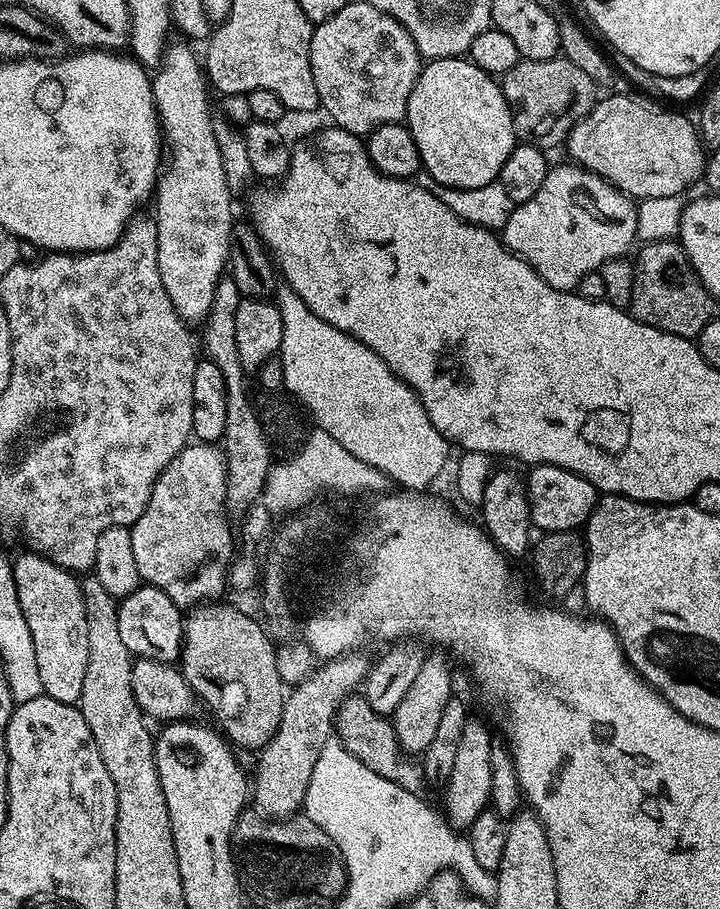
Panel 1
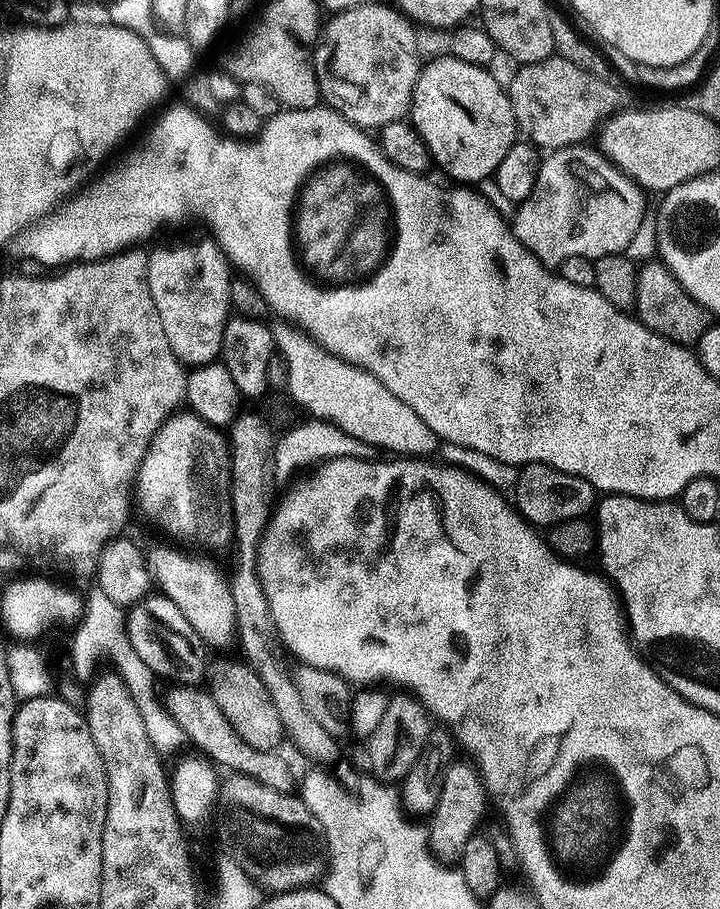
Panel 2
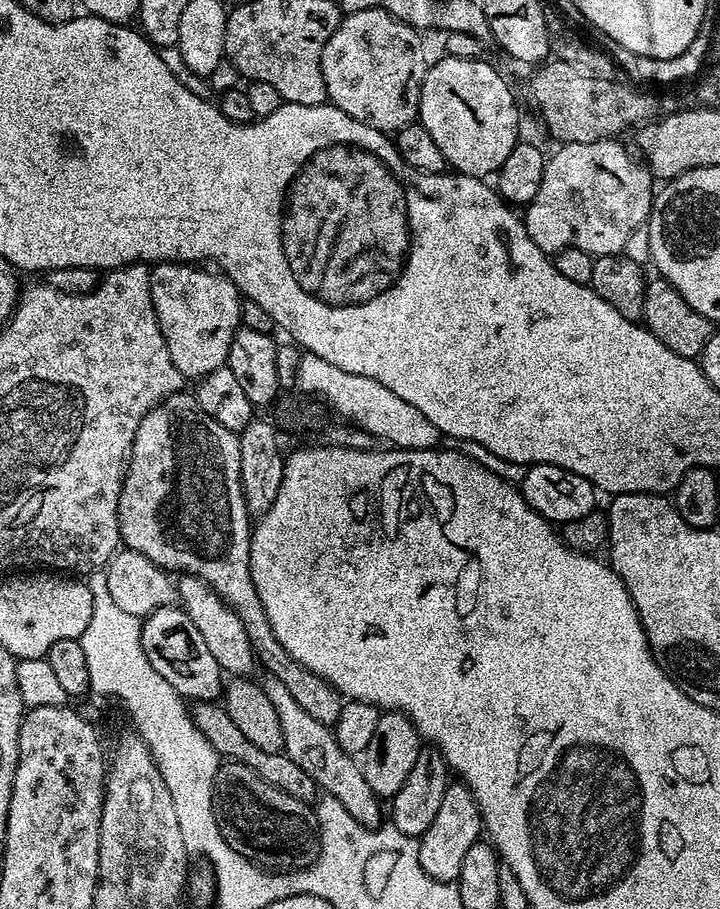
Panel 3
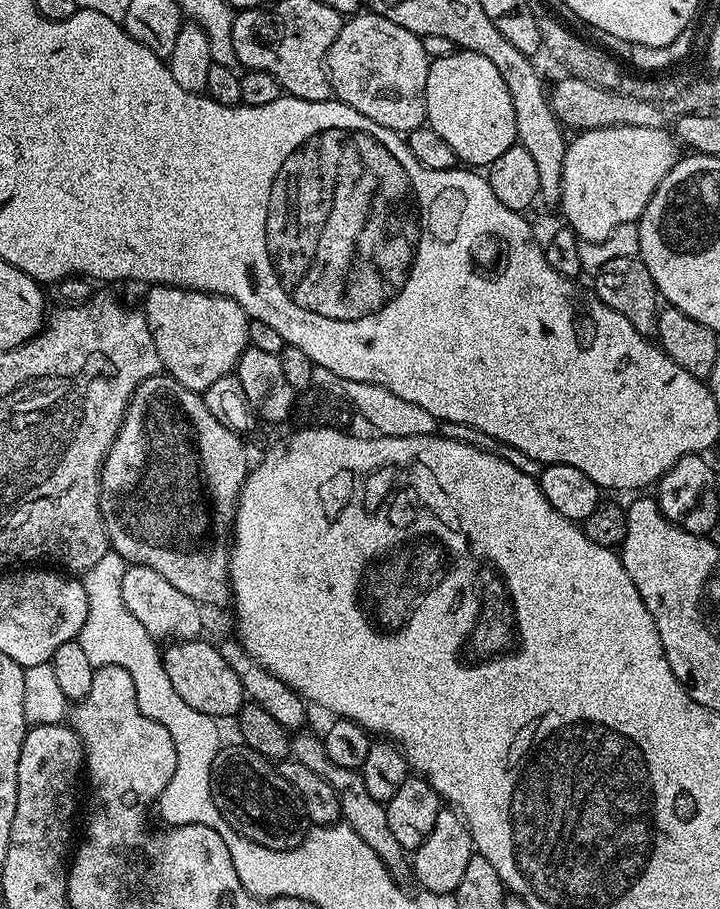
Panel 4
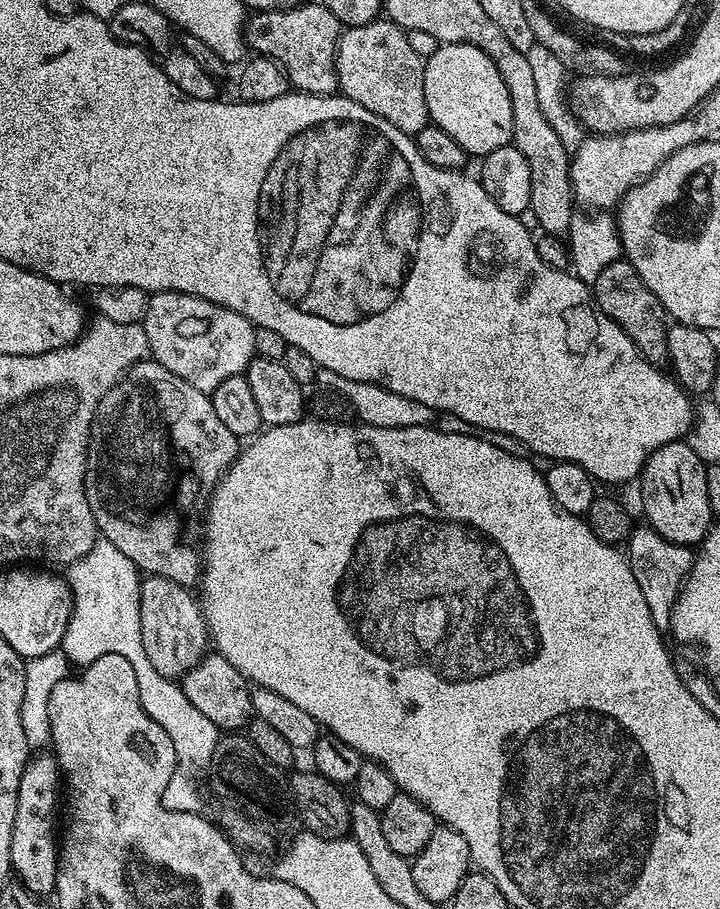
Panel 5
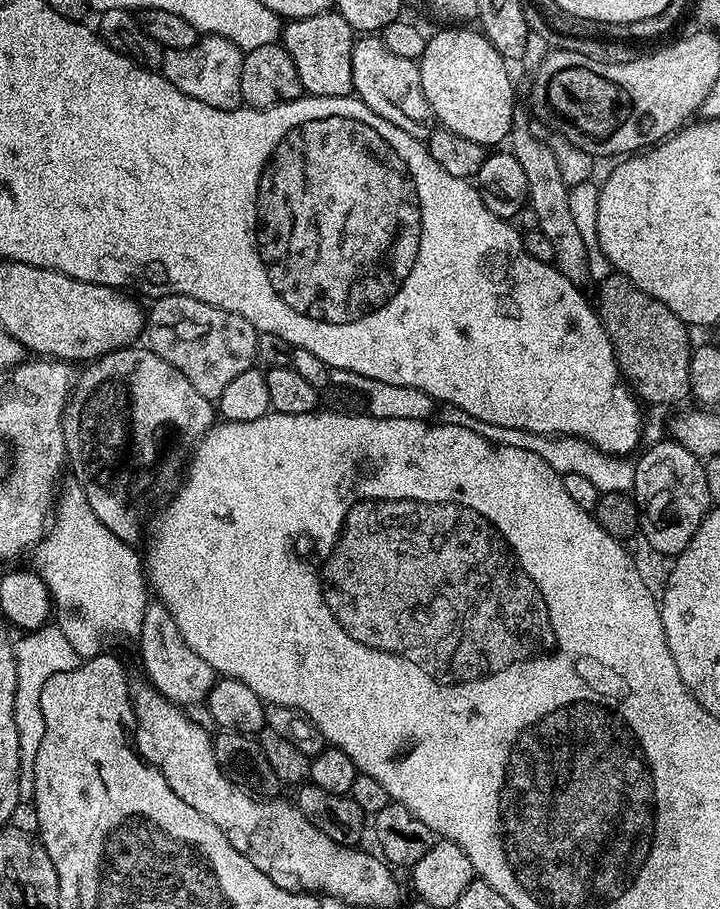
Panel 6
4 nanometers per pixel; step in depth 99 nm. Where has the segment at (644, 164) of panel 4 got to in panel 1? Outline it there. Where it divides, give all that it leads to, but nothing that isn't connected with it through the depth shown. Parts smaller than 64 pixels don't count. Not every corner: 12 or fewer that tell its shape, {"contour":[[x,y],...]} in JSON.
{"contour":[[575,162],[504,245],[563,292],[638,240],[637,201]]}

